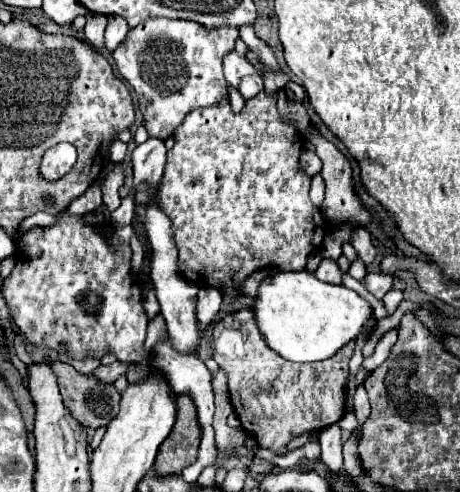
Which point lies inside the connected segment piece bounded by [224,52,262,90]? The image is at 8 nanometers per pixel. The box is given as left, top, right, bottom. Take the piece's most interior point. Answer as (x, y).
(235, 67)

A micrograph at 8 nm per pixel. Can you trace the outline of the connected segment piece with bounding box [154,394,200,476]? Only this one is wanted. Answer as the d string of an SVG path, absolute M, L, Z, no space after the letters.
M178 394L176 398L176 422L168 438L160 444L154 472L156 476L174 476L182 474L186 466L190 466L196 458L196 450L200 444L200 428L196 422L196 406L186 394Z

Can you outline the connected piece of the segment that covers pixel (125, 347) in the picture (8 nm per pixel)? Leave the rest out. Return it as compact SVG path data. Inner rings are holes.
M62 216L62 220L54 226L54 228L32 228L26 232L26 236L22 238L20 246L18 246L18 252L16 252L16 268L12 270L12 274L4 280L2 284L2 294L4 294L4 300L10 308L10 314L16 322L16 326L20 328L20 332L24 334L24 338L40 348L48 348L48 350L60 350L64 348L68 358L76 358L78 362L84 362L84 358L92 356L94 360L102 360L106 354L114 354L120 362L126 362L126 364L140 364L144 360L148 360L148 352L144 350L144 338L146 338L146 326L148 326L148 314L144 310L144 304L142 304L142 292L140 292L140 286L136 282L136 278L132 278L130 270L128 270L128 254L130 254L130 246L126 244L120 244L120 246L110 246L104 236L96 230L96 228L90 228L82 222L82 216Z

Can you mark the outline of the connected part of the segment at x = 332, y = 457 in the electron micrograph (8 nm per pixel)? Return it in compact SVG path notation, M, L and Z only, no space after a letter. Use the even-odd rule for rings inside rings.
M335 423L320 432L320 448L322 448L320 458L330 470L340 470L342 468L341 431L338 423Z

